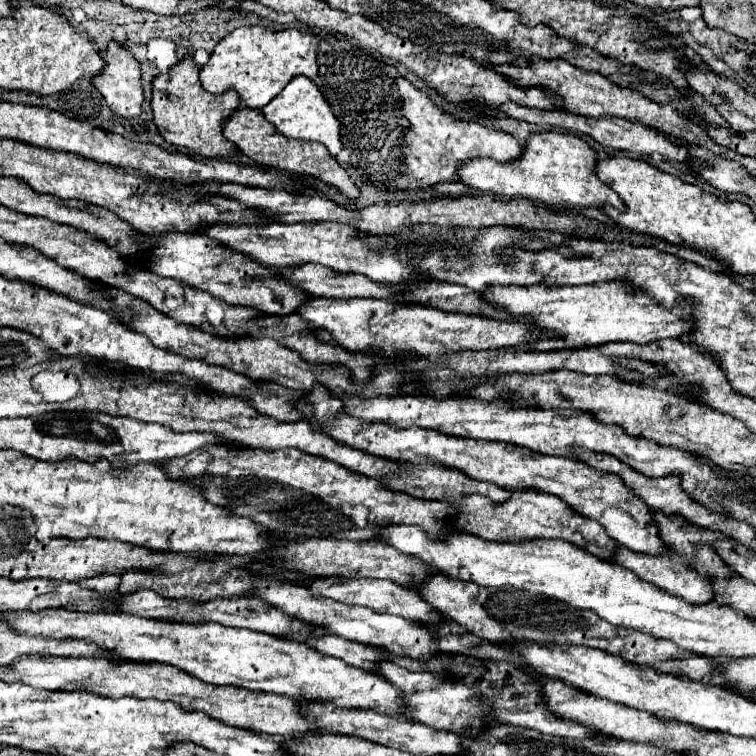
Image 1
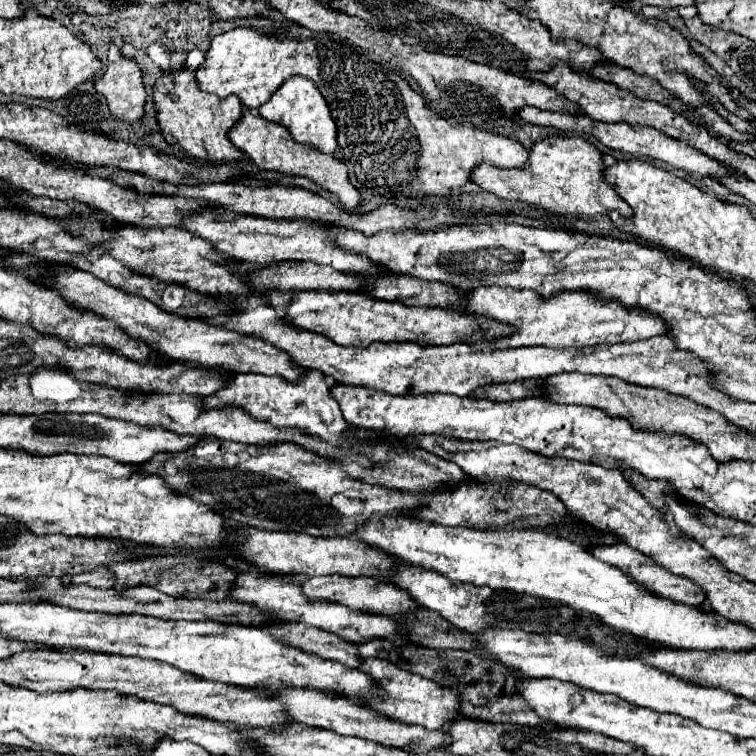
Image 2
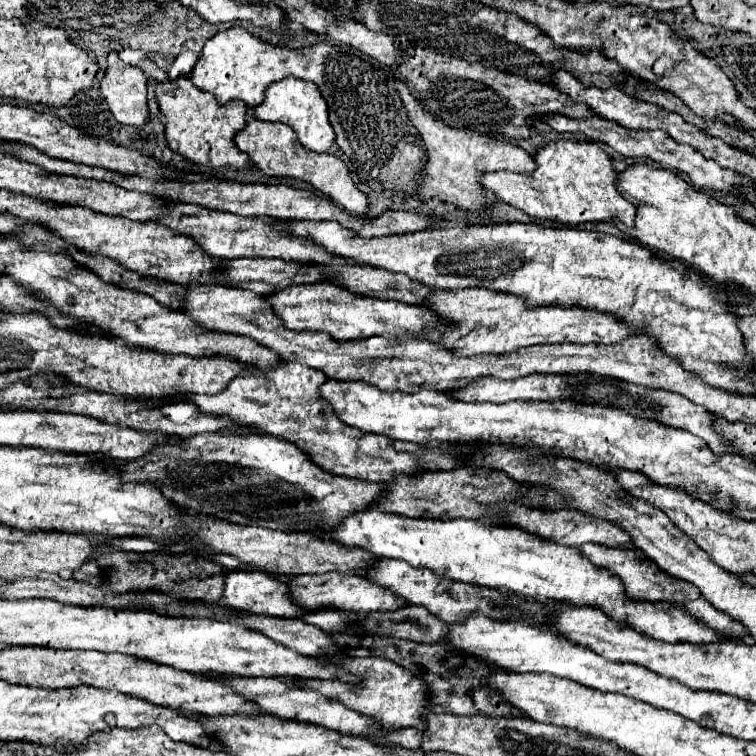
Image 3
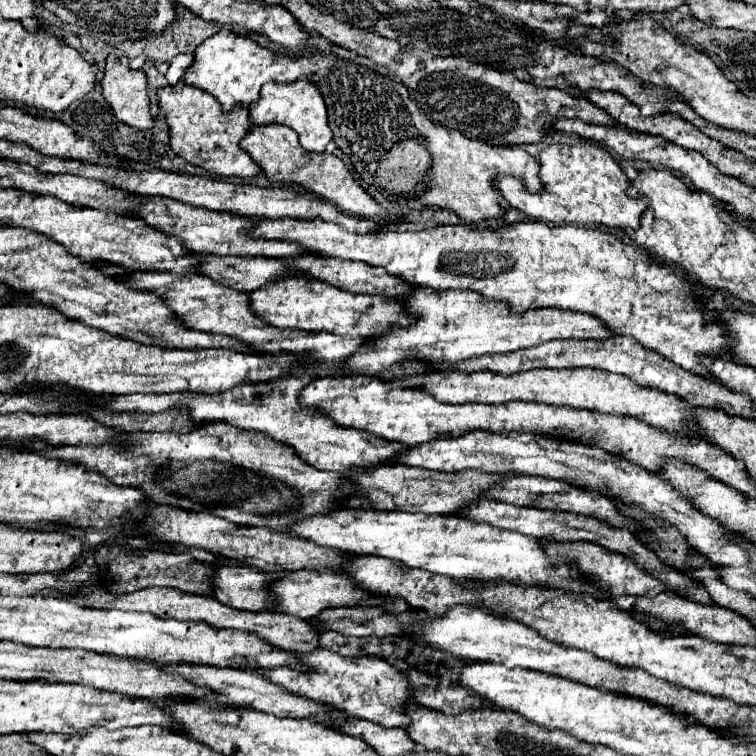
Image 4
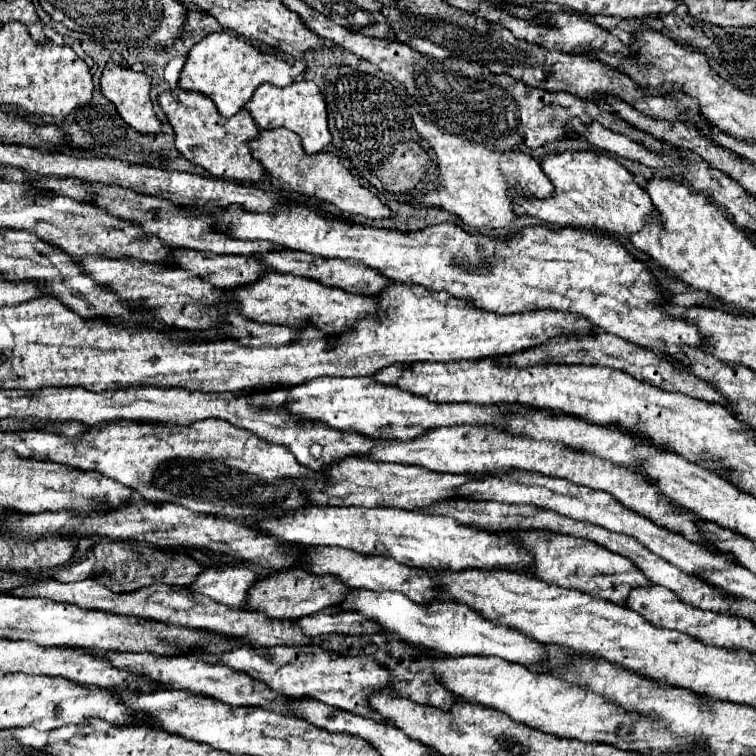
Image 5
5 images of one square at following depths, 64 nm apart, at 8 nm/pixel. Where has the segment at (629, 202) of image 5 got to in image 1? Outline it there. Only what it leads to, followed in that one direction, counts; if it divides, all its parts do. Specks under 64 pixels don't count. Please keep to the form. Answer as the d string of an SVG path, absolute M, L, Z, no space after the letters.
M540 132L528 134L522 154L510 162L496 162L492 158L474 158L458 166L458 178L474 190L494 192L496 196L522 196L532 202L546 204L550 208L582 208L612 204L618 210L624 210L620 196L606 186L594 174L596 156L592 148L572 134L562 132Z

